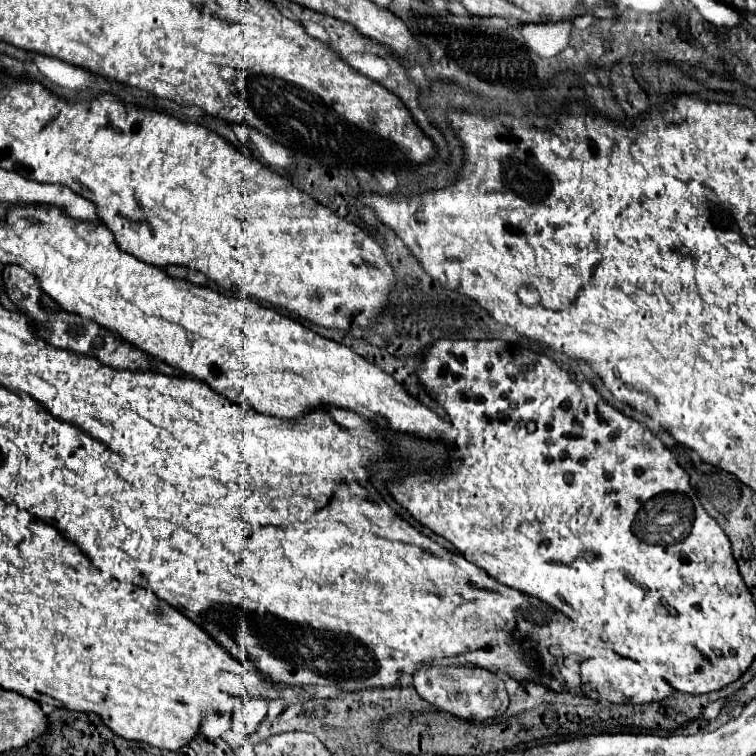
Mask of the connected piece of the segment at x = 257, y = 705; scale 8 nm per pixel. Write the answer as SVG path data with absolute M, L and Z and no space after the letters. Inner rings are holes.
M249 699L249 703L245 703L241 709L239 723L243 723L245 733L251 735L257 731L259 723L263 721L265 715L267 715L267 701L265 699Z

